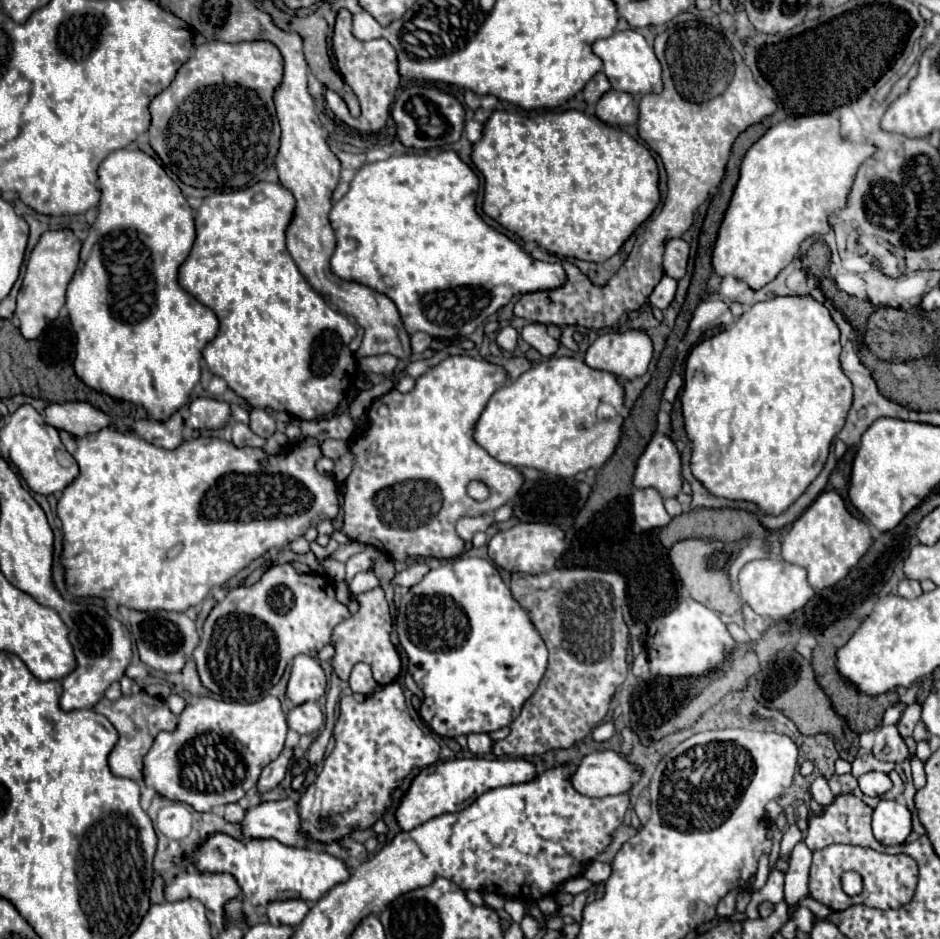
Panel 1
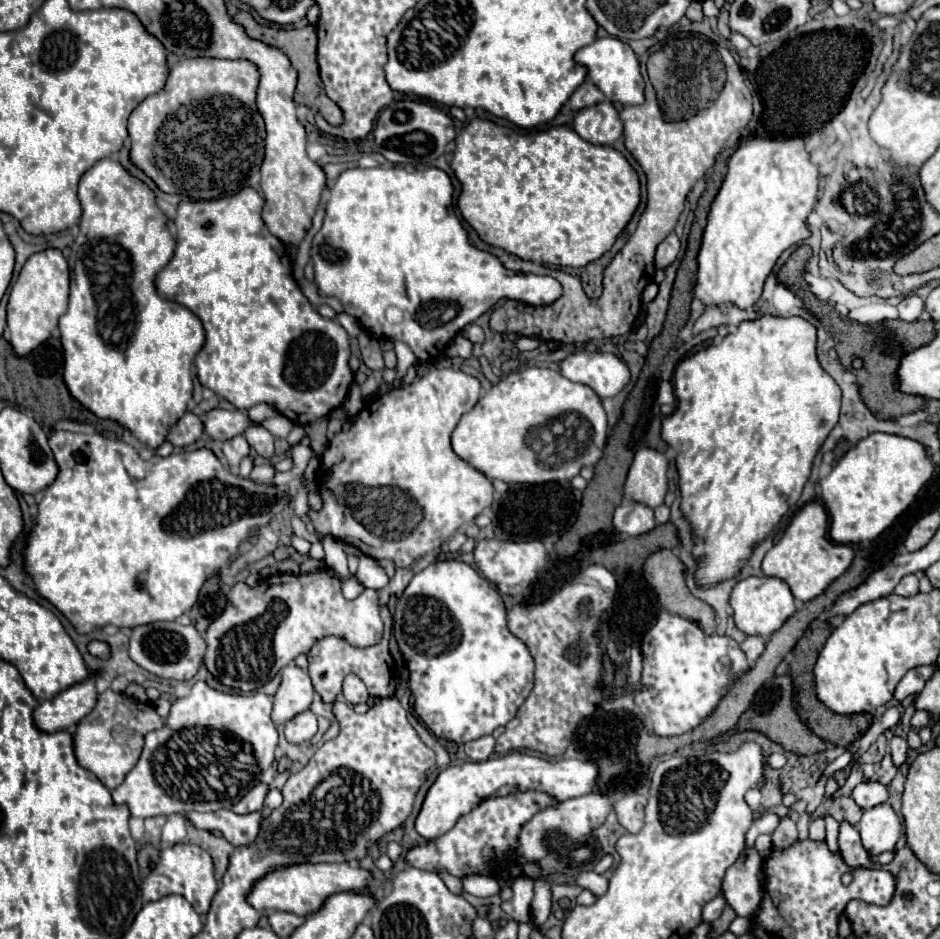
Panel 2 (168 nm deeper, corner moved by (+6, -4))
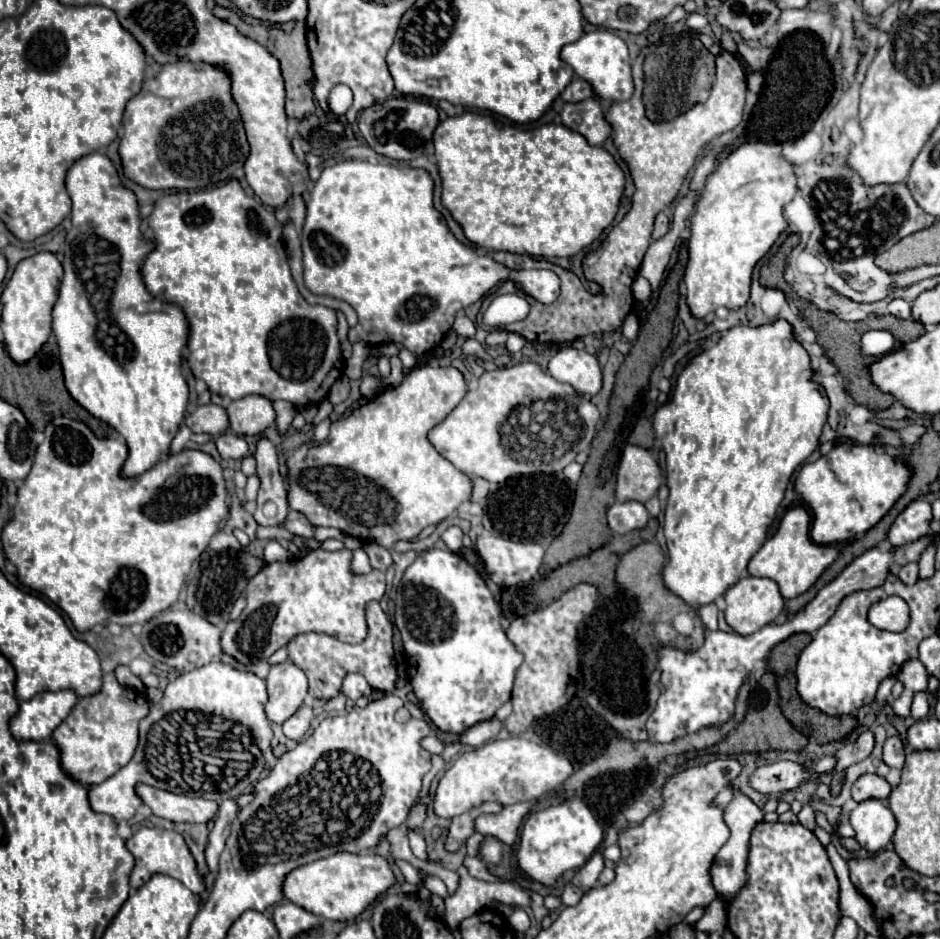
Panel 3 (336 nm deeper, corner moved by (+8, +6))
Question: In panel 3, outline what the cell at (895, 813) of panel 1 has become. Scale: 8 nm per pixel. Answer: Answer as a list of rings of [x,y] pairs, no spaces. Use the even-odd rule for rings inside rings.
[[[870,798],[850,812],[850,824],[856,830],[856,842],[868,852],[880,852],[892,840],[896,818],[882,800]]]

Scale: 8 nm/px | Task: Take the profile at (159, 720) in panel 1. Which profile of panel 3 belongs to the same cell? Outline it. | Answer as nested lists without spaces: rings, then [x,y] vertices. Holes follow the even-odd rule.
[[[104,674],[100,692],[82,696],[68,718],[52,734],[52,742],[60,748],[64,770],[90,786],[116,774],[134,756],[138,744],[138,724],[146,714],[148,700],[142,692],[120,686],[114,674]]]

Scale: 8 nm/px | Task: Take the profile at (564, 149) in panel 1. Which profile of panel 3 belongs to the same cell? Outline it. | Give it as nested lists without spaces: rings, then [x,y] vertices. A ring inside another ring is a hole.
[[[464,112],[462,116],[452,116],[446,118],[444,122],[438,124],[436,132],[434,132],[434,146],[436,146],[436,162],[438,162],[438,170],[440,170],[440,178],[442,178],[442,204],[452,212],[452,216],[456,218],[456,222],[460,222],[460,226],[464,228],[464,234],[470,242],[488,248],[488,250],[504,250],[504,252],[514,252],[514,254],[528,254],[528,256],[544,256],[544,258],[552,258],[552,256],[574,256],[580,250],[584,250],[586,246],[590,246],[616,218],[618,206],[620,206],[620,198],[624,194],[624,172],[618,166],[618,162],[612,158],[610,152],[606,152],[602,146],[592,146],[586,142],[586,138],[570,128],[566,128],[564,124],[546,124],[542,128],[534,128],[534,130],[524,130],[520,126],[510,126],[504,120],[496,118],[496,116],[488,116],[488,114],[474,114],[474,112]]]

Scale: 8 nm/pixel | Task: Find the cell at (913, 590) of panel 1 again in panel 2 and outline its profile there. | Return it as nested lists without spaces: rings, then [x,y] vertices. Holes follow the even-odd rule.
[[[916,574],[904,576],[900,584],[894,588],[894,592],[900,596],[916,596],[918,594],[918,576]]]

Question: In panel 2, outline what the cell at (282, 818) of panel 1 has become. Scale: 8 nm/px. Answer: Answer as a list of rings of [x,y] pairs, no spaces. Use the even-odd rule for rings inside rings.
[[[216,810],[216,812],[204,812],[204,814],[188,812],[188,814],[184,814],[184,818],[198,830],[222,832],[222,836],[232,846],[244,846],[244,844],[254,842],[256,834],[260,830],[260,822],[262,822],[260,812],[240,816],[230,810]]]

